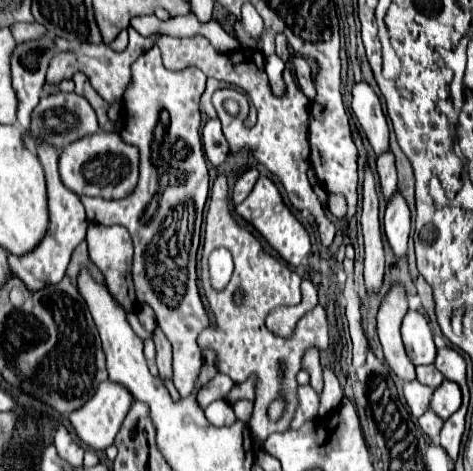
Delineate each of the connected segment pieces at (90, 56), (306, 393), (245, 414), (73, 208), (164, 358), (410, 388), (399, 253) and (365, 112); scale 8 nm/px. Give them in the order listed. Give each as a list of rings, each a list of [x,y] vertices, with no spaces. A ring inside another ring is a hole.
[[[128,27],[129,34],[129,47],[121,53],[113,51],[109,45],[95,45],[95,43],[81,43],[77,49],[73,51],[59,51],[53,59],[51,59],[51,65],[49,65],[49,71],[47,71],[47,81],[49,83],[61,83],[63,79],[69,79],[75,71],[81,71],[89,77],[89,81],[98,94],[104,99],[106,103],[117,103],[121,101],[123,97],[123,91],[127,89],[129,85],[129,67],[131,63],[137,59],[137,55],[141,55],[143,51],[151,49],[154,46],[155,39],[159,35],[152,35],[151,37],[141,37],[133,27]]]
[[[311,385],[297,387],[297,399],[299,399],[299,407],[295,411],[295,417],[293,417],[291,425],[289,425],[289,429],[299,429],[307,419],[317,417],[319,395],[317,395],[317,391],[313,391]]]
[[[241,399],[241,401],[237,401],[237,403],[233,405],[233,411],[235,411],[237,419],[241,419],[243,423],[247,423],[249,417],[251,417],[251,411],[253,411],[253,403],[247,401],[247,399]]]
[[[37,143],[37,155],[39,155],[39,161],[45,169],[45,179],[47,179],[49,227],[47,227],[47,233],[41,239],[41,243],[37,243],[37,247],[33,251],[29,251],[29,255],[17,257],[17,255],[9,255],[9,251],[7,251],[11,271],[23,279],[23,283],[29,287],[29,291],[37,291],[37,289],[45,287],[47,283],[59,283],[63,279],[67,265],[69,265],[69,259],[71,259],[71,253],[85,239],[85,231],[87,231],[87,217],[85,217],[85,209],[79,201],[79,195],[69,191],[59,179],[59,171],[57,171],[59,153],[57,153],[57,149],[47,145],[47,143]]]
[[[155,327],[153,331],[153,341],[155,341],[155,349],[157,349],[157,367],[159,367],[159,377],[171,377],[173,369],[171,369],[171,343],[165,339],[163,331],[159,327]]]
[[[409,381],[403,385],[405,401],[407,401],[407,405],[415,417],[421,417],[429,409],[431,393],[433,393],[433,389],[421,385],[419,381]]]
[[[397,193],[387,209],[385,209],[385,217],[383,217],[383,229],[385,229],[385,237],[389,241],[391,251],[395,253],[395,257],[405,257],[407,255],[407,239],[409,239],[409,223],[411,223],[411,213],[409,207],[405,203],[405,199],[401,197],[401,193]]]
[[[357,83],[353,87],[353,113],[357,115],[361,129],[367,135],[369,145],[375,155],[389,151],[389,127],[381,109],[381,101],[375,91],[365,83]]]

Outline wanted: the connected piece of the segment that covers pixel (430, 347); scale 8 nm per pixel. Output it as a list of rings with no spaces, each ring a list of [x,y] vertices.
[[[409,311],[403,317],[401,337],[403,337],[405,351],[413,365],[429,365],[435,361],[433,335],[427,325],[427,319],[421,313]]]

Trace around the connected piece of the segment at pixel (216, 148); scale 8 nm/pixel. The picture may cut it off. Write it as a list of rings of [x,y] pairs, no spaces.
[[[209,119],[203,127],[203,151],[205,151],[205,157],[209,159],[209,163],[213,167],[219,167],[227,155],[229,155],[229,145],[227,145],[227,139],[221,131],[221,123],[219,119]]]

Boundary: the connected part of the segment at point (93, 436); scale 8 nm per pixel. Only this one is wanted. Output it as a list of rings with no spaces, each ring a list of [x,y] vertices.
[[[105,381],[105,383],[99,385],[97,393],[83,407],[79,407],[73,413],[69,413],[69,421],[71,421],[77,437],[85,445],[89,445],[95,451],[107,449],[113,443],[113,439],[115,439],[115,435],[119,431],[119,425],[123,423],[123,419],[127,415],[127,409],[131,407],[131,403],[133,403],[133,397],[131,397],[131,393],[123,385]]]

